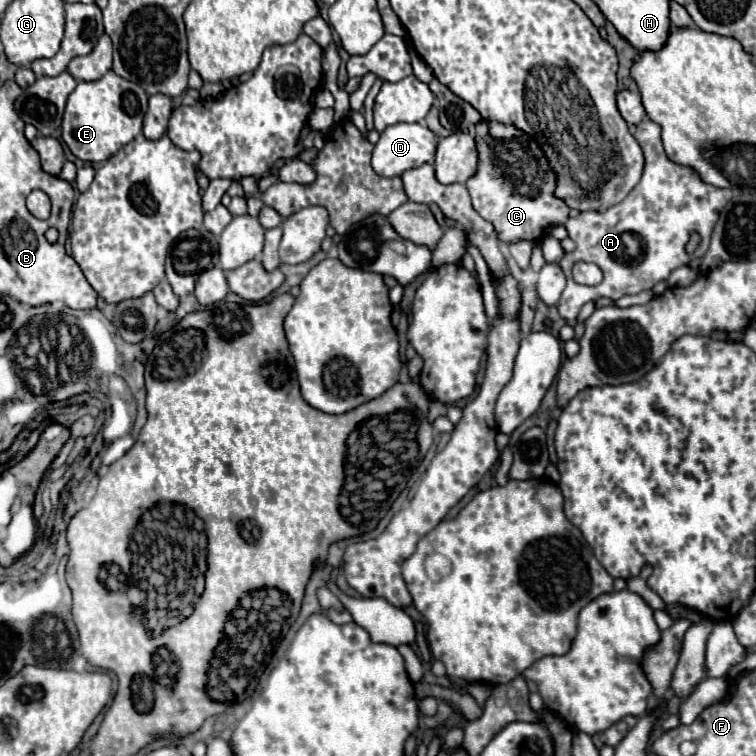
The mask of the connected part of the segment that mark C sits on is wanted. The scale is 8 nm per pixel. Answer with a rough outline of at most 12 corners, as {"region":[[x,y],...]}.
{"region":[[504,124],[476,126],[474,210],[502,242],[568,220],[540,146]]}

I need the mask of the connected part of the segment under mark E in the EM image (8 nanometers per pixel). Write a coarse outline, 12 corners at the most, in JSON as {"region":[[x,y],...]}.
{"region":[[110,70],[68,96],[62,140],[106,162],[142,134],[148,94]]}

